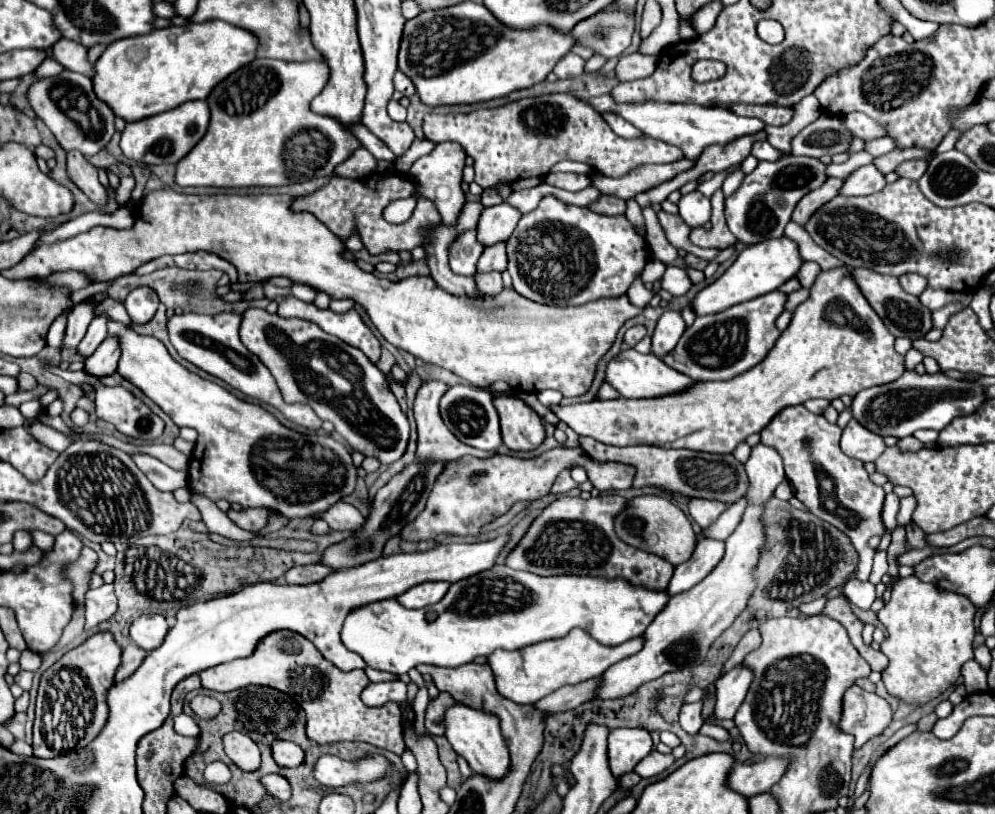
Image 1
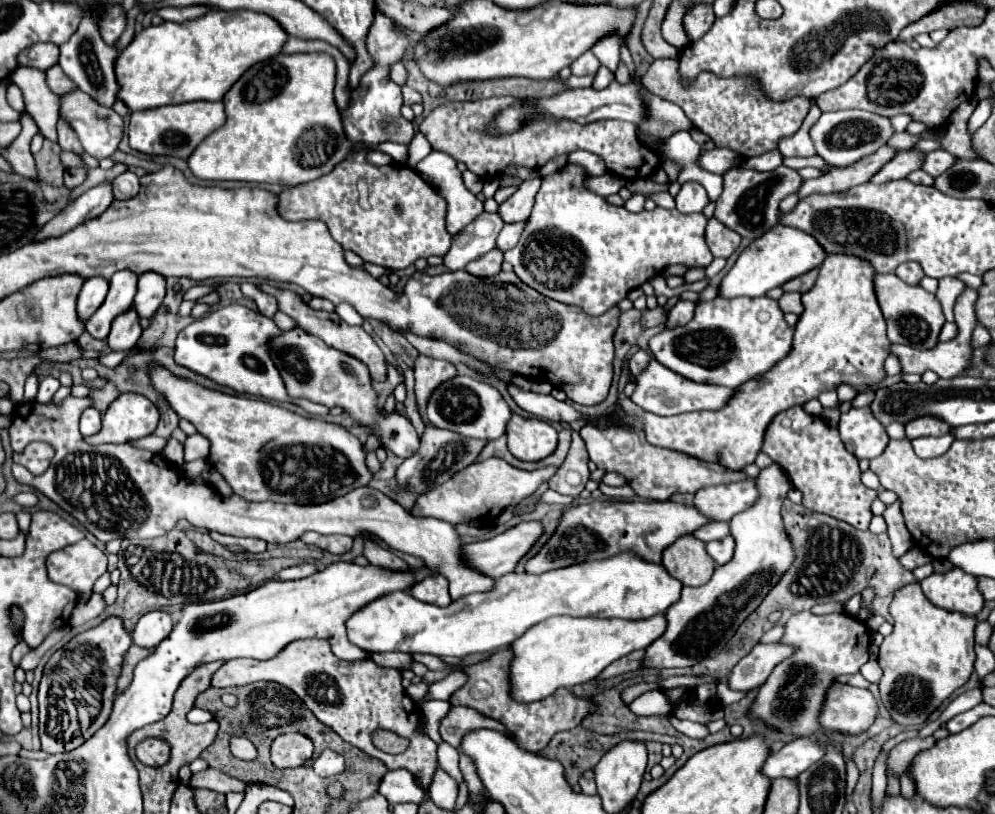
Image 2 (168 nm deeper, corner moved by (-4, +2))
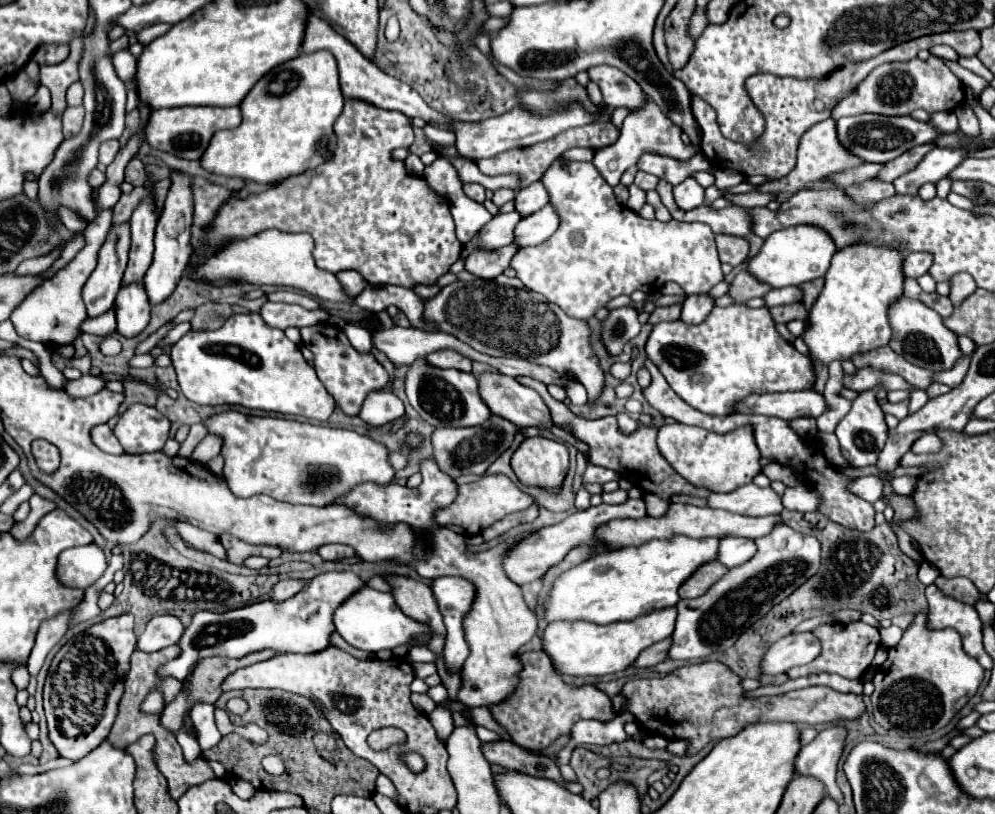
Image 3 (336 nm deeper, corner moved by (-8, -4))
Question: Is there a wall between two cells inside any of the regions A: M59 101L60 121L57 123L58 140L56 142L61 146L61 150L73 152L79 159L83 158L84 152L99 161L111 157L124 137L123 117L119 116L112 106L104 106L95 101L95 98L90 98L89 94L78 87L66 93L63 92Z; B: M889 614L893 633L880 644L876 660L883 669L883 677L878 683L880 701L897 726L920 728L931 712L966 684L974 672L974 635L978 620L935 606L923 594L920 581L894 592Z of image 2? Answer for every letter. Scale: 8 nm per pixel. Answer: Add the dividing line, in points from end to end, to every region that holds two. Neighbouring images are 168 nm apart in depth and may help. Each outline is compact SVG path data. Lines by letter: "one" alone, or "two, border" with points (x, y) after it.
A: two, border (60, 121), (64, 121), (72, 129), (85, 151)
B: one

